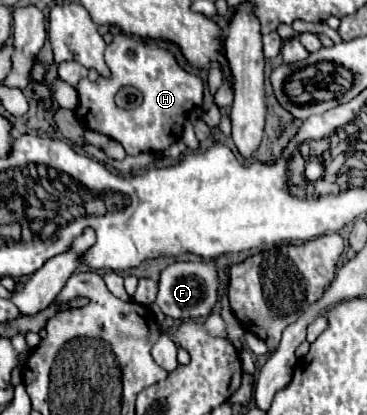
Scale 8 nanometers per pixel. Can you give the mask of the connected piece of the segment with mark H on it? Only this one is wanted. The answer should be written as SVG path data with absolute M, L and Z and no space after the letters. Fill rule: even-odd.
M115 34L113 42L107 46L107 66L111 68L109 80L97 78L89 82L83 78L77 84L79 106L75 114L81 124L117 140L129 156L161 152L177 142L183 134L183 122L189 110L203 100L203 82L195 74L183 70L169 50L161 50L155 44L125 34ZM123 86L135 86L143 94L143 104L137 110L123 110L115 104L115 94Z

